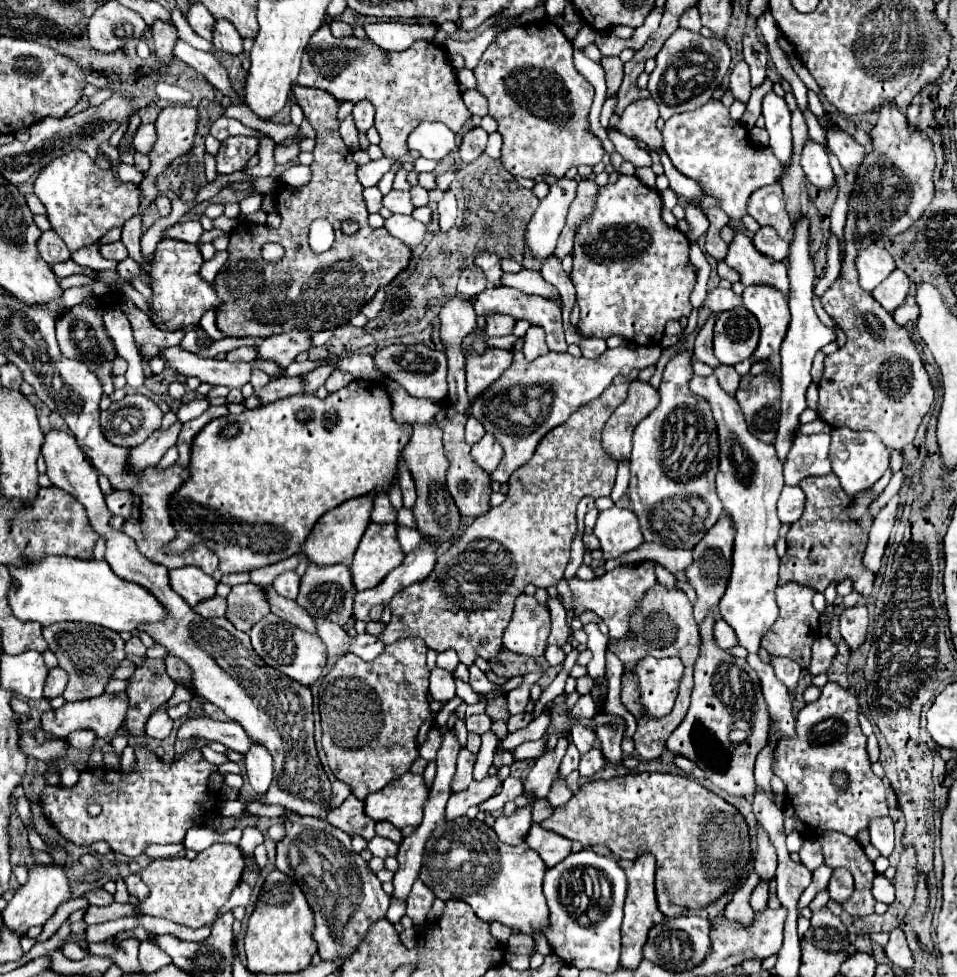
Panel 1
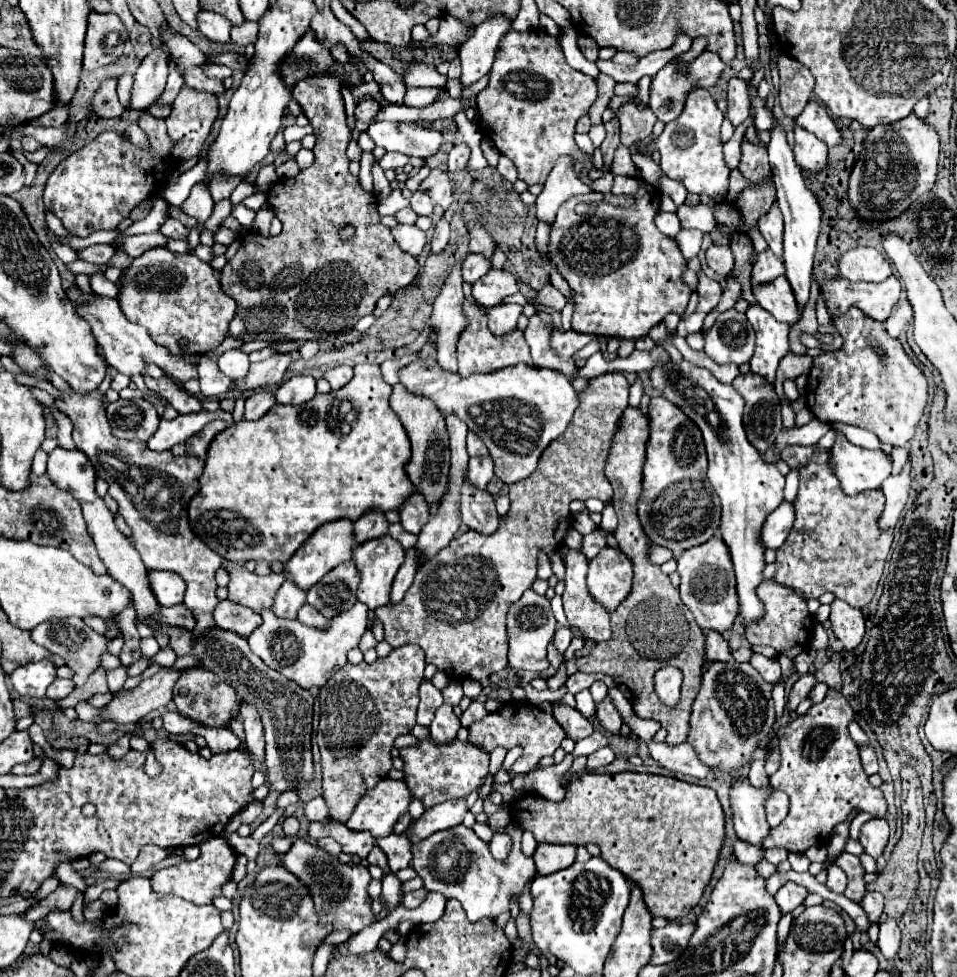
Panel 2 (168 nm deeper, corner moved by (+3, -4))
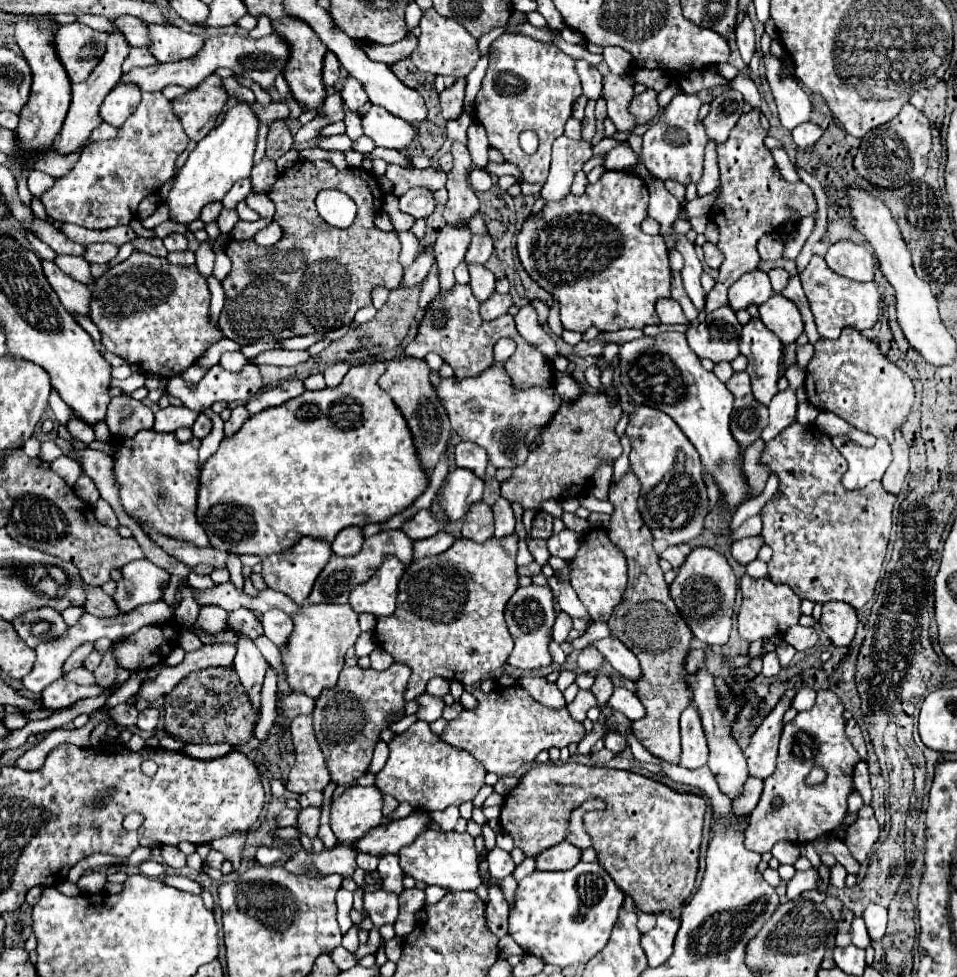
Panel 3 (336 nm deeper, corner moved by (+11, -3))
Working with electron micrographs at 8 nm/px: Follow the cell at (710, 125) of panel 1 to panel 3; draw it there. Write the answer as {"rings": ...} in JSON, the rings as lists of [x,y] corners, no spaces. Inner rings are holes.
{"rings":[[[681,92],[669,102],[663,118],[643,134],[641,158],[647,170],[655,178],[675,180],[683,186],[697,184],[701,180],[703,148],[707,144],[707,134],[705,134],[705,124],[699,120],[699,108],[701,108],[701,100],[697,98],[697,94]]]}

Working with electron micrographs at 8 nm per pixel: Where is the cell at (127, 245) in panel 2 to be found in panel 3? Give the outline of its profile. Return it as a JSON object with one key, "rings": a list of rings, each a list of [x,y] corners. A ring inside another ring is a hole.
{"rings":[[[103,242],[103,244],[89,244],[87,252],[85,252],[85,260],[89,262],[99,262],[99,264],[107,264],[109,260],[113,260],[119,252],[119,246]]]}

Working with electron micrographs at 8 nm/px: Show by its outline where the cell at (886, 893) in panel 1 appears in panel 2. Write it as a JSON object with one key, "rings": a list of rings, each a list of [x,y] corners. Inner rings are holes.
{"rings":[[[873,891],[873,893],[867,893],[865,895],[865,899],[861,901],[861,907],[867,913],[869,923],[877,923],[879,921],[879,917],[883,913],[883,905],[885,905],[885,901],[883,901],[883,895],[881,893],[875,893]]]}

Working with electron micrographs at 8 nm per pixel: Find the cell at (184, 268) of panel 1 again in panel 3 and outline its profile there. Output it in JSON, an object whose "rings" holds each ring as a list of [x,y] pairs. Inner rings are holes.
{"rings":[[[135,250],[125,262],[107,270],[91,288],[91,312],[89,318],[101,330],[103,346],[125,358],[129,364],[141,366],[147,374],[161,378],[171,378],[187,370],[195,360],[215,342],[223,338],[223,332],[211,324],[209,314],[211,294],[207,288],[207,278],[199,274],[197,266],[177,266],[167,258],[151,256],[147,252]]]}

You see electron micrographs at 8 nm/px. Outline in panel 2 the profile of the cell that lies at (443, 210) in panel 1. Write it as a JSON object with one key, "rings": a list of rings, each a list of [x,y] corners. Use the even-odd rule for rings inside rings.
{"rings":[[[443,217],[435,227],[435,235],[431,241],[431,253],[441,253],[445,249],[447,241],[449,241],[449,223]]]}

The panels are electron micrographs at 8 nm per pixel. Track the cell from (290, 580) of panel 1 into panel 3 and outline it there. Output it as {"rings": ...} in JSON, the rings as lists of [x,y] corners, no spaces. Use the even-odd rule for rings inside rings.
{"rings":[[[267,610],[261,618],[261,624],[263,624],[265,636],[279,648],[281,644],[285,644],[285,640],[289,638],[289,632],[293,630],[291,618],[281,610]]]}

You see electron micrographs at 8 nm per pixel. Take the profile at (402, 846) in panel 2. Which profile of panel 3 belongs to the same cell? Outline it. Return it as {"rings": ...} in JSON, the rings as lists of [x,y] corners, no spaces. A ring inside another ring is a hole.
{"rings":[[[383,854],[379,858],[379,866],[377,866],[381,878],[383,878],[383,886],[385,890],[391,890],[395,894],[401,894],[403,890],[403,870],[399,868],[399,856],[397,854]]]}

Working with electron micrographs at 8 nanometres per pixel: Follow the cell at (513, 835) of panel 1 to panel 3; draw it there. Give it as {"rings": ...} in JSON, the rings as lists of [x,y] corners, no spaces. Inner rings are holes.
{"rings":[[[497,846],[487,854],[487,862],[489,862],[489,870],[493,878],[507,878],[515,870],[515,862],[511,854]]]}

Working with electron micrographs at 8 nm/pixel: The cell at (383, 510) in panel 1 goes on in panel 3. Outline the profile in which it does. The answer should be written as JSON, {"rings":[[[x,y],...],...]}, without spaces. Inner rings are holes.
{"rings":[[[353,526],[353,528],[345,528],[335,536],[335,540],[331,542],[331,550],[335,556],[353,556],[363,548],[363,542],[365,542],[363,530]]]}

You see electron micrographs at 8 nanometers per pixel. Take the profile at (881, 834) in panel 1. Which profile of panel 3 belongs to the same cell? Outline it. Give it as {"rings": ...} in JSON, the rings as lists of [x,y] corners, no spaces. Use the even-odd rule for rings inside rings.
{"rings":[[[857,818],[849,830],[847,830],[847,838],[843,840],[847,844],[847,848],[851,850],[853,858],[857,862],[863,862],[867,858],[867,854],[871,852],[873,844],[879,838],[879,824],[875,818]]]}

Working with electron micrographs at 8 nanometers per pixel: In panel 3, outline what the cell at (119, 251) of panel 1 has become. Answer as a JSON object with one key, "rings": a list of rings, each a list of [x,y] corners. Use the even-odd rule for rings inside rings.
{"rings":[[[35,218],[35,222],[27,230],[33,232],[39,240],[45,240],[45,244],[49,244],[57,254],[69,254],[69,256],[83,256],[85,254],[83,244],[67,240],[65,234],[61,234],[61,230],[57,230],[53,224],[41,222],[39,218]]]}

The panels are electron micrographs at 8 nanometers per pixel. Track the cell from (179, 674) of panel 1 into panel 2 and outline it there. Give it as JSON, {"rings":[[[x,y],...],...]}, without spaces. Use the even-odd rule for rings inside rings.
{"rings":[[[193,667],[179,677],[173,701],[183,717],[189,717],[205,727],[229,727],[235,719],[235,709],[241,705],[241,701],[237,701],[237,693],[233,693],[233,687],[227,681],[221,681],[221,677],[201,667]]]}

